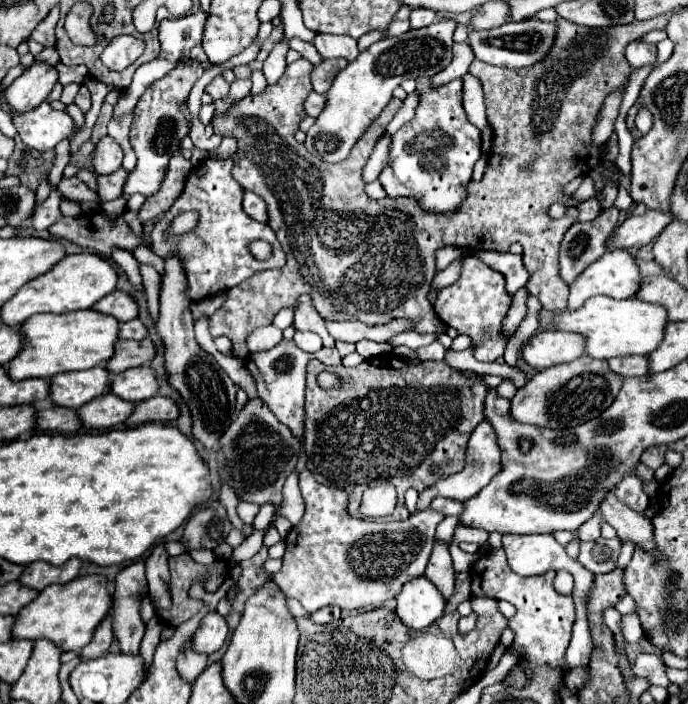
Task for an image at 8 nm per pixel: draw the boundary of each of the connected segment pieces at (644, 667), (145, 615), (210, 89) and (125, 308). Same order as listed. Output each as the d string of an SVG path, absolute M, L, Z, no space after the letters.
M641 653L637 657L637 663L633 665L633 673L637 677L649 677L651 685L659 685L659 687L669 687L671 681L665 675L665 665L659 657L655 657L653 653Z
M145 593L145 597L141 599L141 619L143 619L143 623L147 625L153 615L155 615L155 609L153 609L151 597L149 597L149 593Z
M219 75L219 77L215 77L215 79L205 87L205 91L213 97L213 101L217 101L217 99L225 99L225 97L227 97L229 85L227 85L227 81Z
M113 291L113 293L105 295L91 309L105 313L105 315L111 315L119 321L129 321L129 319L137 317L137 303L123 291Z

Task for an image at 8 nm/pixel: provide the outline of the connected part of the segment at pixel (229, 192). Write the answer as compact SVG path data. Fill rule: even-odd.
M205 159L203 163L199 163L199 167L195 167L187 177L181 197L155 223L151 233L151 249L158 256L166 258L175 255L183 262L187 275L187 297L191 301L201 301L205 297L223 293L257 271L281 268L286 263L286 255L271 227L267 223L253 221L249 215L245 215L241 207L243 187L239 187L239 183L235 183L235 179L231 177L231 167L233 159ZM189 209L199 211L197 231L177 237L166 236L165 229L171 219L177 213ZM252 241L267 241L272 244L271 257L265 261L254 259L248 249Z

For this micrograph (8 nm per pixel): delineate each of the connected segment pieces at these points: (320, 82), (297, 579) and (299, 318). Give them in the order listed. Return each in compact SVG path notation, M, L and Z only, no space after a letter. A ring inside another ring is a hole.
M327 59L321 61L319 65L313 67L311 71L311 85L313 91L317 93L327 93L327 87L331 87L331 79L337 75L337 71L341 71L347 65L345 59Z
M307 469L299 475L299 489L307 507L303 515L303 525L299 523L289 531L285 541L287 549L283 555L283 567L279 573L273 575L273 581L285 595L299 599L307 613L313 613L325 605L339 605L345 611L371 611L383 605L383 601L399 595L399 587L407 579L415 579L415 575L425 573L427 559L431 555L431 547L435 541L435 529L443 521L443 513L435 509L425 509L401 523L353 519L347 513L345 489L339 489L335 485L325 487L317 483L311 471Z
M301 295L297 299L297 307L299 309L295 309L293 326L300 331L314 331L323 339L325 347L333 347L335 339L327 333L323 319L319 319L317 309L313 307L313 297Z

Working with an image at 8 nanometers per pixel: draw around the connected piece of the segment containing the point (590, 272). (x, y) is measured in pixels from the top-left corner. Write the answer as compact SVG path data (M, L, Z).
M607 251L569 285L567 309L577 309L593 295L629 299L639 287L635 259L627 251Z

